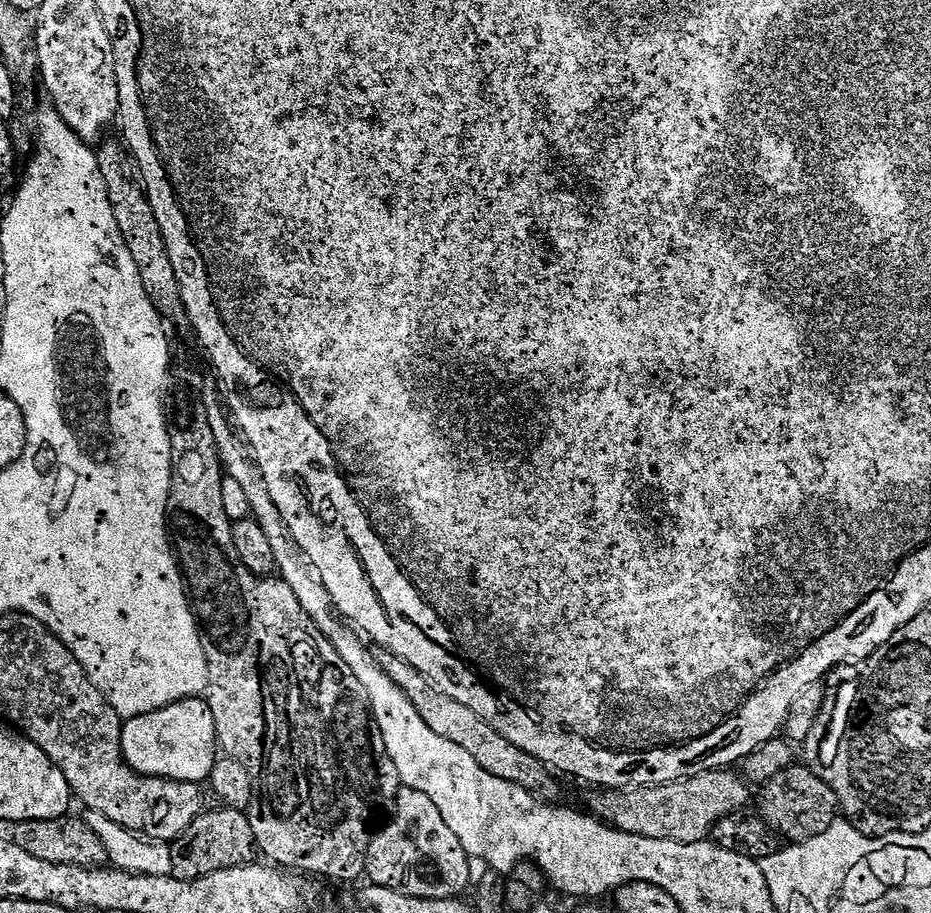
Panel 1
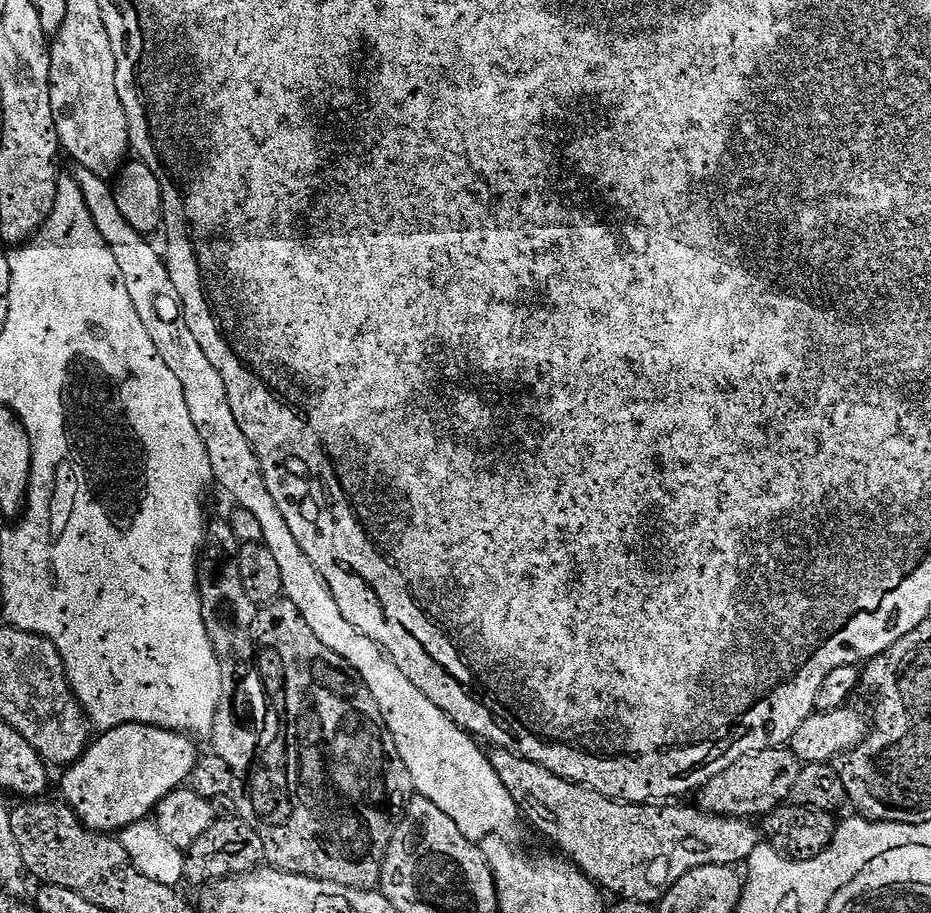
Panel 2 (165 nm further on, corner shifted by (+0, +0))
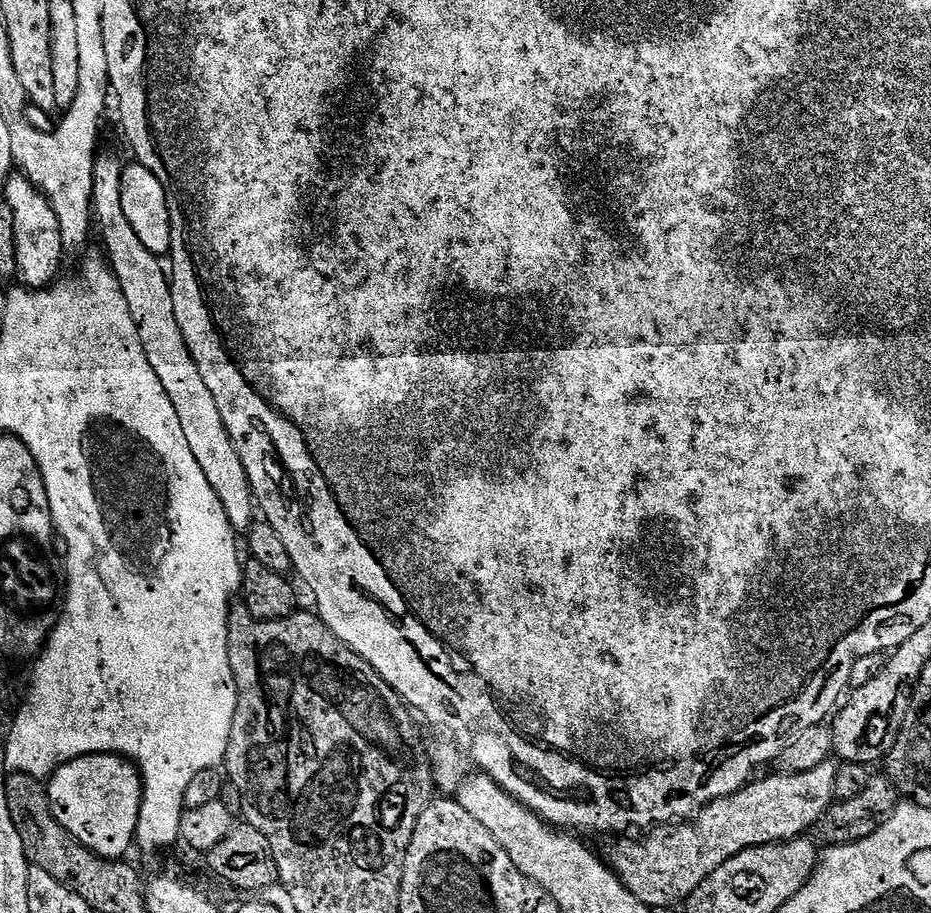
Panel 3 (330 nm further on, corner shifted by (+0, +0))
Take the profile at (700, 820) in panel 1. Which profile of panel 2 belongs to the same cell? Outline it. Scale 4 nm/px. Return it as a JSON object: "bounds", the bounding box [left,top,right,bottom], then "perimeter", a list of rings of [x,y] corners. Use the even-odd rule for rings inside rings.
{"bounds":[698,746,801,820],"perimeter":[[[773,746],[742,754],[742,758],[734,762],[734,766],[726,766],[722,774],[712,776],[710,782],[699,785],[698,807],[700,811],[709,812],[711,816],[729,816],[739,820],[763,818],[791,797],[801,767],[800,759],[788,746]]]}

